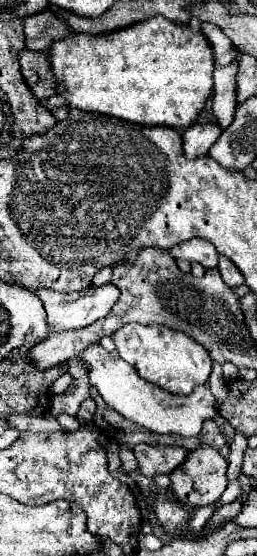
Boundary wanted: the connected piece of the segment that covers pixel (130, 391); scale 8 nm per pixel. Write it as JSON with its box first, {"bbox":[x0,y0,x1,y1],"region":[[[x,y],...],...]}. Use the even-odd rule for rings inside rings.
{"bbox":[79,343,217,437],"region":[[[91,343],[87,349],[79,353],[79,359],[87,367],[89,385],[99,391],[99,395],[105,399],[105,403],[119,411],[123,417],[135,421],[137,425],[155,431],[155,433],[177,433],[183,437],[195,437],[201,431],[201,425],[205,419],[211,419],[217,415],[217,401],[207,385],[197,387],[187,397],[175,397],[161,387],[145,381],[139,377],[135,367],[131,367],[121,357],[113,357],[101,343]]]}

